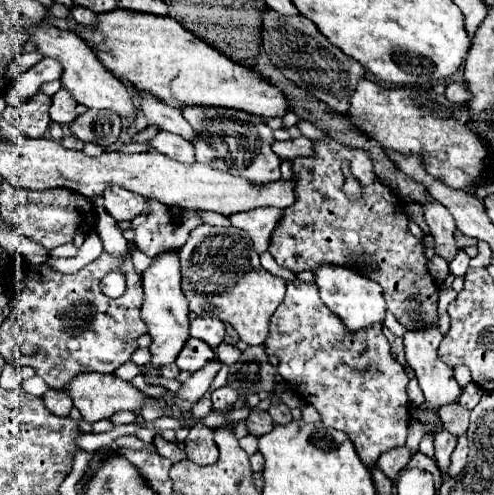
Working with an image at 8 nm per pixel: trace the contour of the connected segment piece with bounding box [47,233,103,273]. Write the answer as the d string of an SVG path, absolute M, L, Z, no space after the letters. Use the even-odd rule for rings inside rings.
M89 233L89 235L85 237L83 247L77 251L77 255L75 255L73 259L67 259L65 263L51 263L51 257L49 257L47 263L49 263L53 269L65 271L65 273L73 273L73 271L83 269L83 267L89 265L91 261L95 261L101 253L103 253L103 245L101 245L99 237L97 237L95 233Z

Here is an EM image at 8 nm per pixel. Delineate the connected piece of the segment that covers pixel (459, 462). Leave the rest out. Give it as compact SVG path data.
M461 435L457 439L457 447L451 455L451 465L449 465L449 477L457 477L463 469L463 465L467 463L467 437Z

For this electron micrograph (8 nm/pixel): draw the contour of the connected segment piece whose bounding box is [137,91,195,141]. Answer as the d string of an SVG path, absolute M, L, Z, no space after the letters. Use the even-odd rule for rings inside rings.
M137 91L137 93L141 97L141 111L147 117L149 125L159 127L161 131L169 131L169 133L181 135L187 141L191 141L191 137L195 137L195 131L191 129L191 125L187 125L187 121L183 119L179 109L169 107L167 103L159 101L151 93L145 93L145 91Z

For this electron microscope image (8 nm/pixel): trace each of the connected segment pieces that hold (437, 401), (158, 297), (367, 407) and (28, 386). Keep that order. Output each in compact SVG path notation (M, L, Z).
M427 325L423 329L413 329L413 331L405 333L403 339L405 339L405 359L407 359L407 363L415 371L419 387L425 393L425 401L429 405L433 405L433 407L443 407L443 405L455 403L459 399L459 395L461 395L461 387L457 385L457 381L453 377L453 367L447 365L447 363L443 363L439 359L439 355L437 355L439 343L443 339L443 335L439 333L439 329L435 325Z
M175 251L161 253L159 257L153 259L153 263L143 273L143 289L145 289L145 301L141 307L141 315L147 321L149 335L153 339L149 347L151 363L155 363L159 369L161 365L175 361L185 341L189 339L189 317L187 317L189 303L181 291L181 267L179 267L179 255Z
M293 281L287 285L285 299L269 321L269 335L265 339L267 353L279 359L277 373L283 377L283 381L287 381L305 403L311 403L321 413L323 425L347 433L357 455L367 467L377 463L379 453L403 445L409 425L409 403L405 393L409 377L405 375L401 363L391 355L389 343L381 329L383 325L379 323L357 333L347 333L343 321L339 321L339 317L335 317L335 313L331 313L323 301L319 301L315 283Z
M31 377L27 381L23 381L23 389L29 393L29 395L37 395L37 397L43 397L45 391L49 391L49 385L41 379L41 377Z

